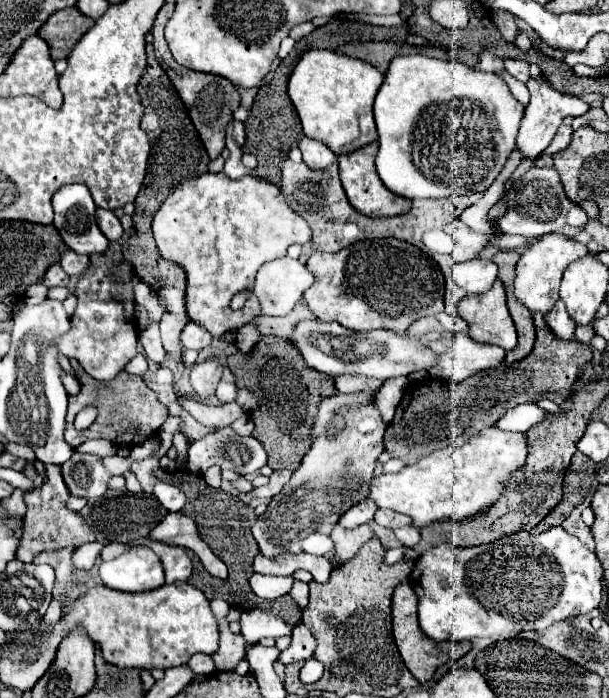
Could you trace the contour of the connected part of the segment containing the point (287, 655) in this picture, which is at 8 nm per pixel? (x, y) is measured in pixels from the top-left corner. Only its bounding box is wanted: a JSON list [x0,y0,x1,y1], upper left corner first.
[278,624,316,666]

